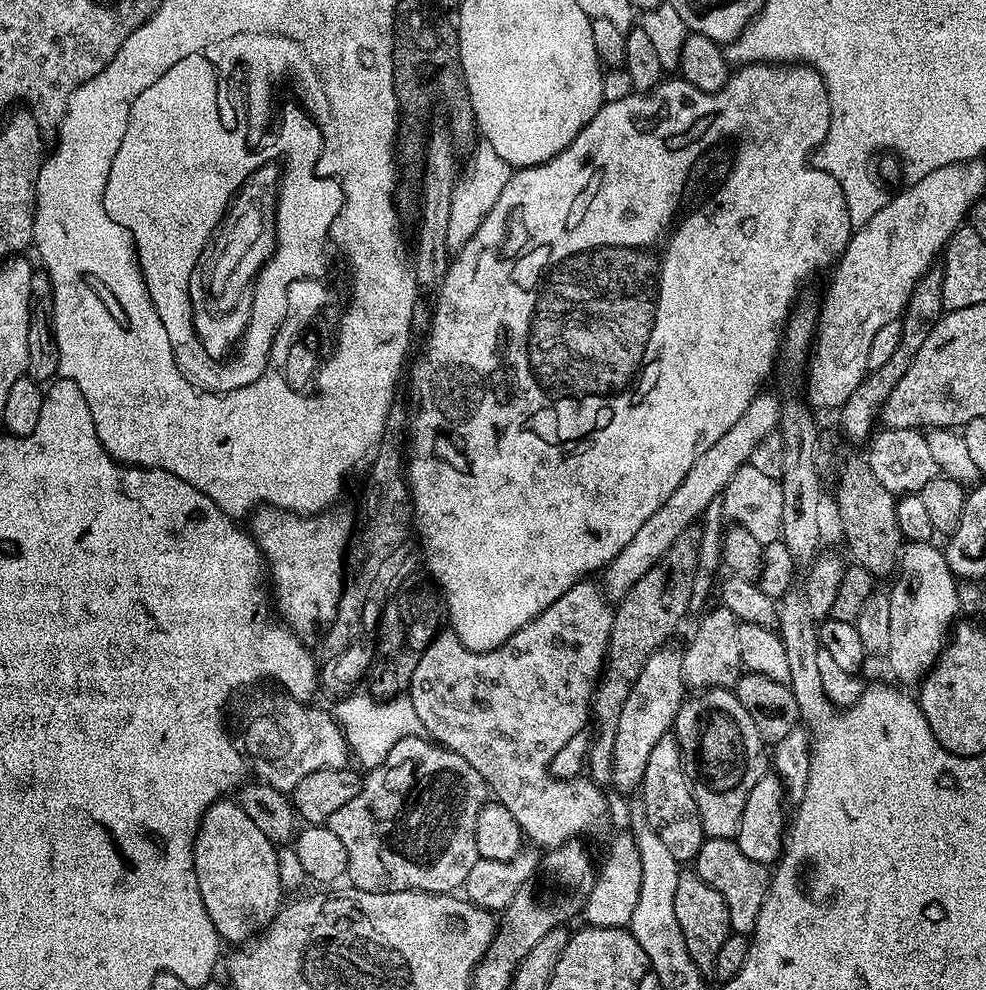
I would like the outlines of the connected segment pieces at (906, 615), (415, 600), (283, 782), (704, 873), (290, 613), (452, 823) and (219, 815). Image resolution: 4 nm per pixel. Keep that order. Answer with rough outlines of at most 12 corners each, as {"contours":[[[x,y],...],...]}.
{"contours":[[[932,542],[905,543],[886,592],[889,670],[915,685],[960,612]],[[431,579],[397,588],[380,616],[366,677],[373,697],[401,695],[441,627]],[[272,696],[244,728],[242,751],[291,794],[350,753],[331,711]],[[708,838],[694,871],[725,900],[731,931],[751,934],[769,869],[735,839]],[[261,506],[250,531],[279,619],[319,637],[344,593],[352,520]],[[423,735],[326,826],[367,892],[463,889],[487,782]],[[221,798],[192,847],[221,941],[280,913],[277,845]]]}

